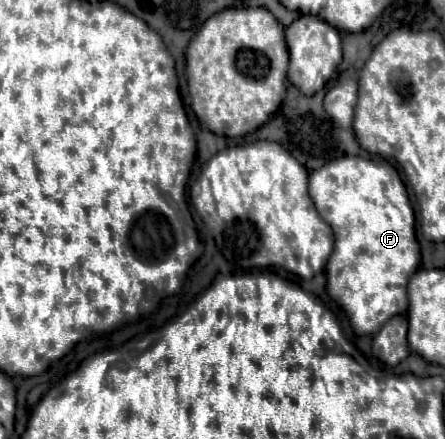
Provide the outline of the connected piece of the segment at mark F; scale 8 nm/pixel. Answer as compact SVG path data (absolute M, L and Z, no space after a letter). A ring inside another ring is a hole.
M341 157L309 175L309 195L319 215L333 227L335 249L327 263L327 291L347 313L357 335L375 335L393 315L407 311L407 281L419 267L421 251L415 239L415 215L397 169L387 161Z

